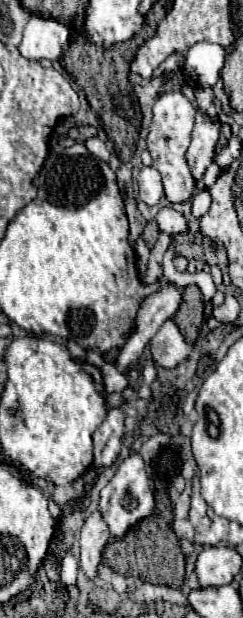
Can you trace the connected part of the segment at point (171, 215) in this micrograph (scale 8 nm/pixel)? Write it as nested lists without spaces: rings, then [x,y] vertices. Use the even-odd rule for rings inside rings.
[[[160,209],[156,215],[156,223],[160,227],[160,231],[168,233],[168,235],[178,235],[178,233],[186,233],[188,231],[188,221],[186,217],[176,211],[176,209]]]

